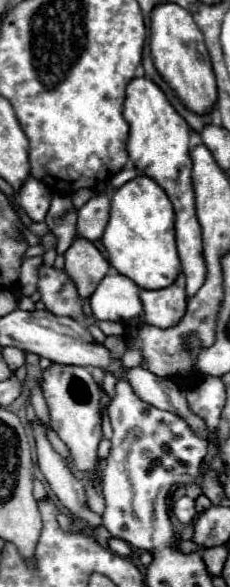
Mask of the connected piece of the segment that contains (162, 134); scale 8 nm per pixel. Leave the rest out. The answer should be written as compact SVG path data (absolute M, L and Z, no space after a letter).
M146 77L132 79L126 89L124 117L130 123L128 137L128 157L134 167L154 179L168 195L176 211L176 247L182 261L182 271L186 275L186 295L192 297L206 279L204 255L202 255L202 233L196 219L194 189L192 189L192 161L190 161L190 129L188 123L174 111L166 95Z

